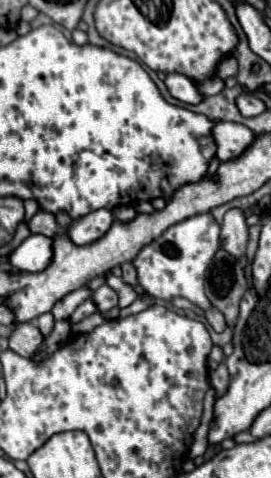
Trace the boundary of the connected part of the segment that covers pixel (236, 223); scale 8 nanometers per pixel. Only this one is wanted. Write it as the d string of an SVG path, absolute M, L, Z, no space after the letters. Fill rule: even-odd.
M232 208L224 214L222 222L222 242L232 256L242 256L248 242L248 224L242 208Z

